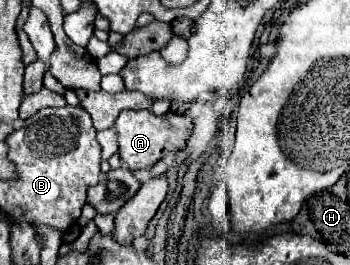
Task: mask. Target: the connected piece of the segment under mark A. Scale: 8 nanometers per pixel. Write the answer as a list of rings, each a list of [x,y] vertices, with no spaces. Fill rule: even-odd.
[[[122,110],[114,126],[118,130],[120,158],[130,170],[152,168],[158,160],[162,160],[172,150],[184,150],[194,128],[188,114],[166,112],[164,116],[156,116],[150,110]]]

